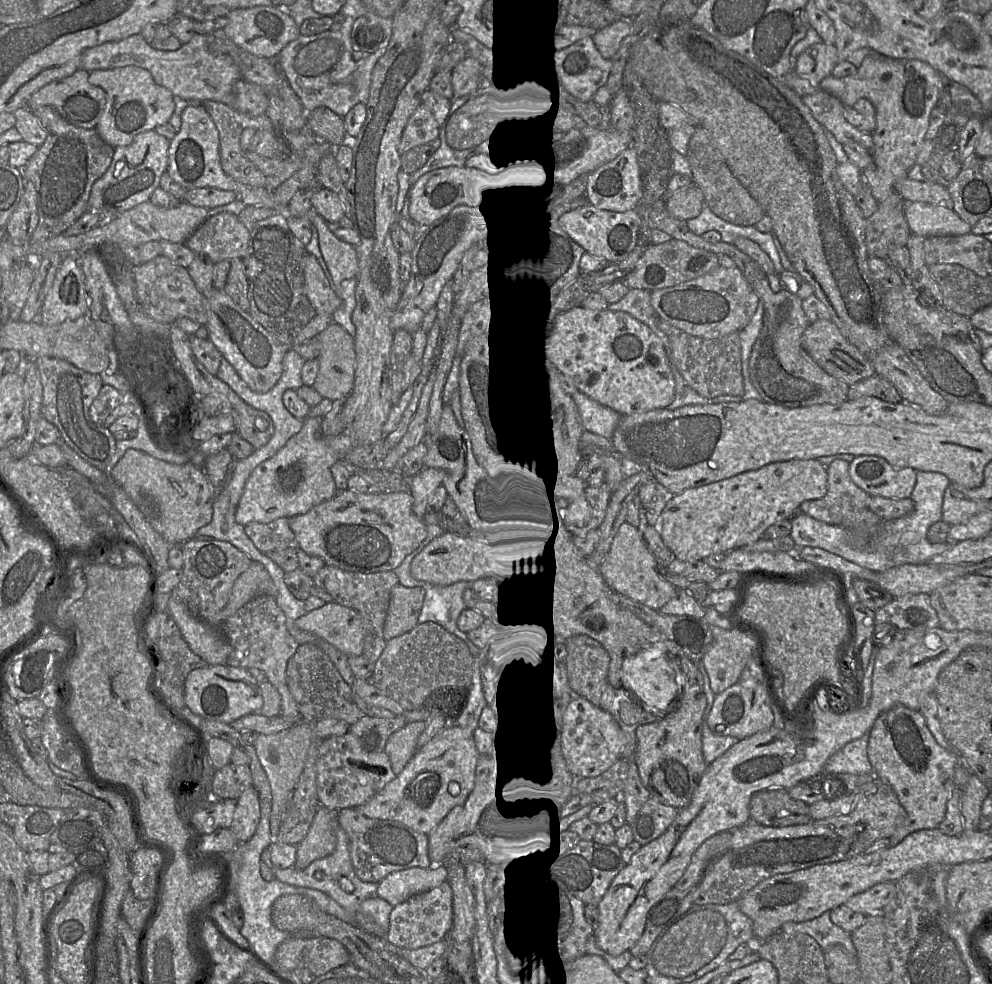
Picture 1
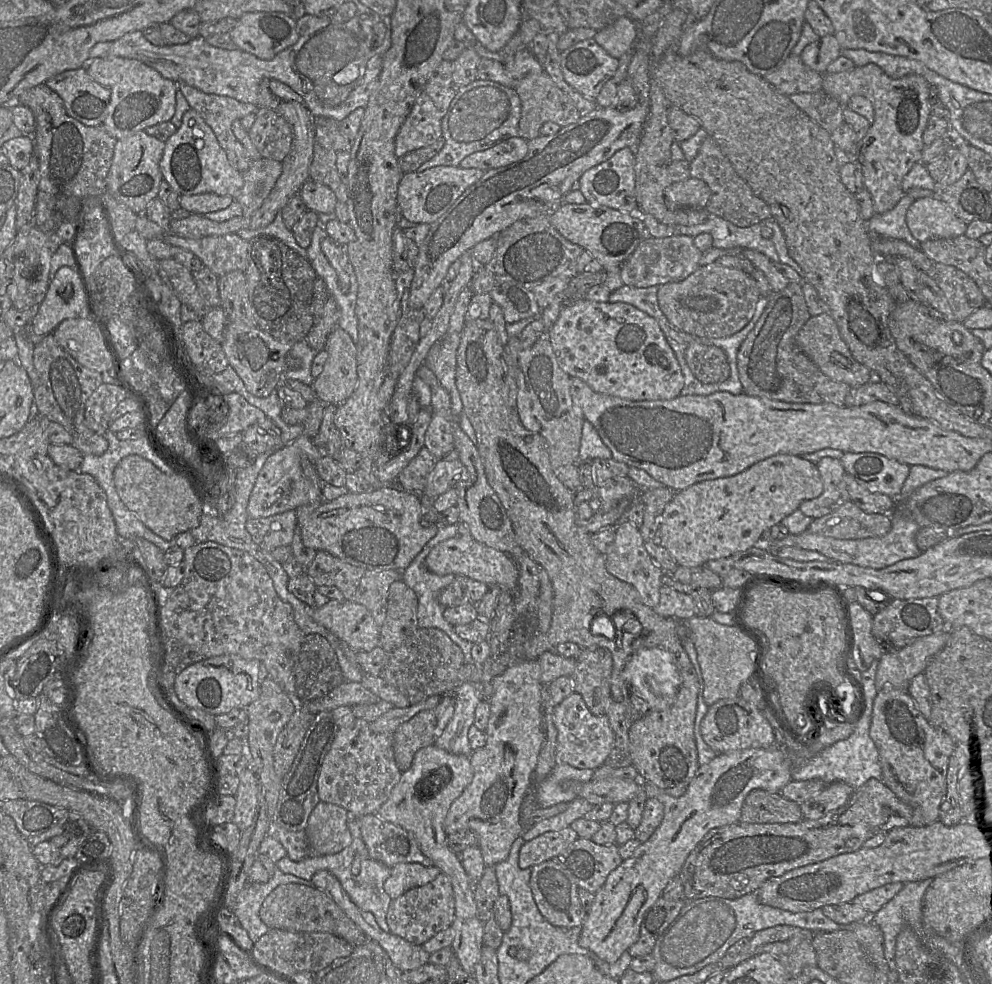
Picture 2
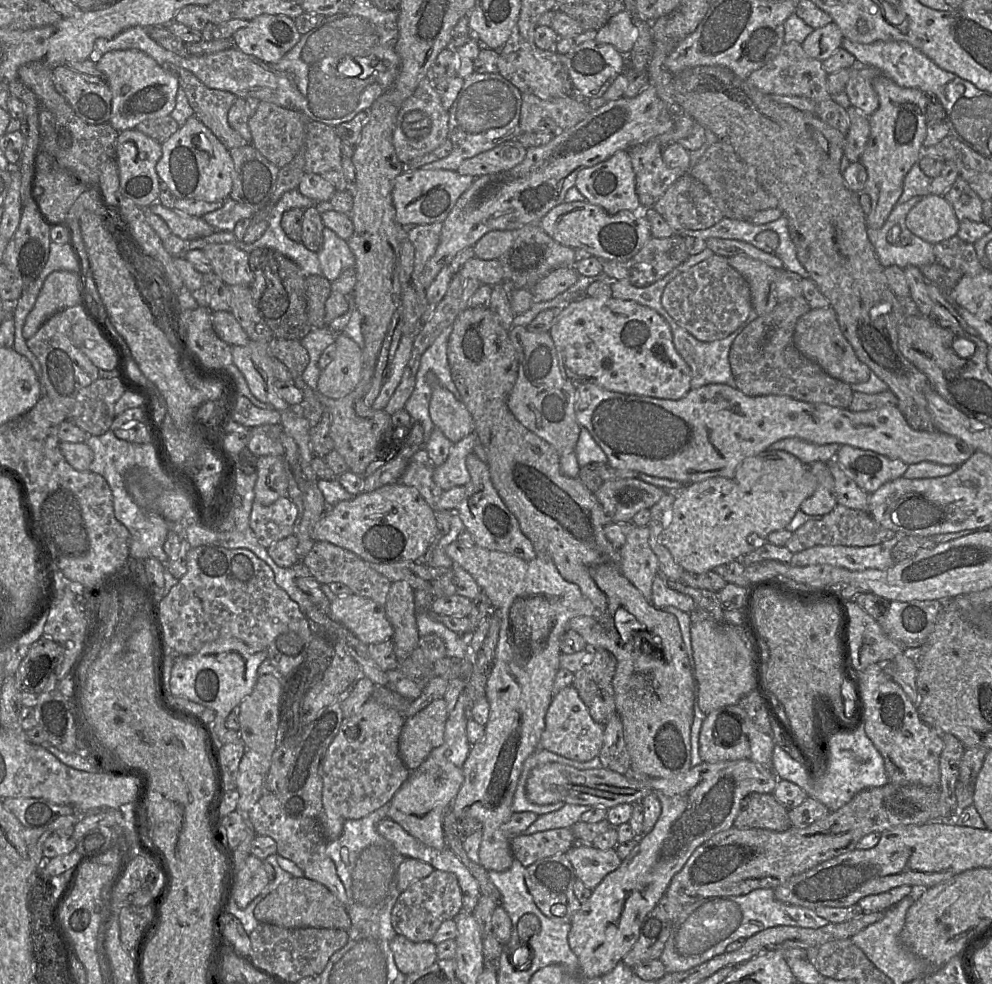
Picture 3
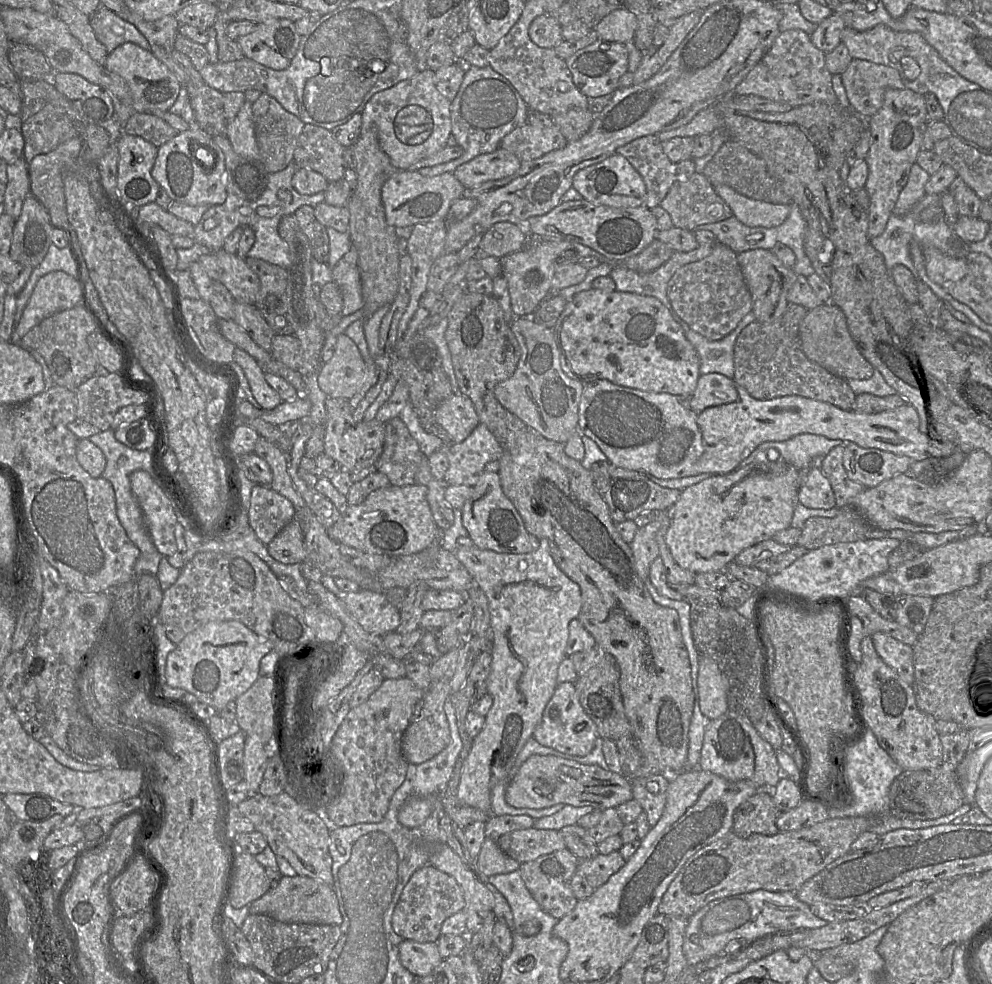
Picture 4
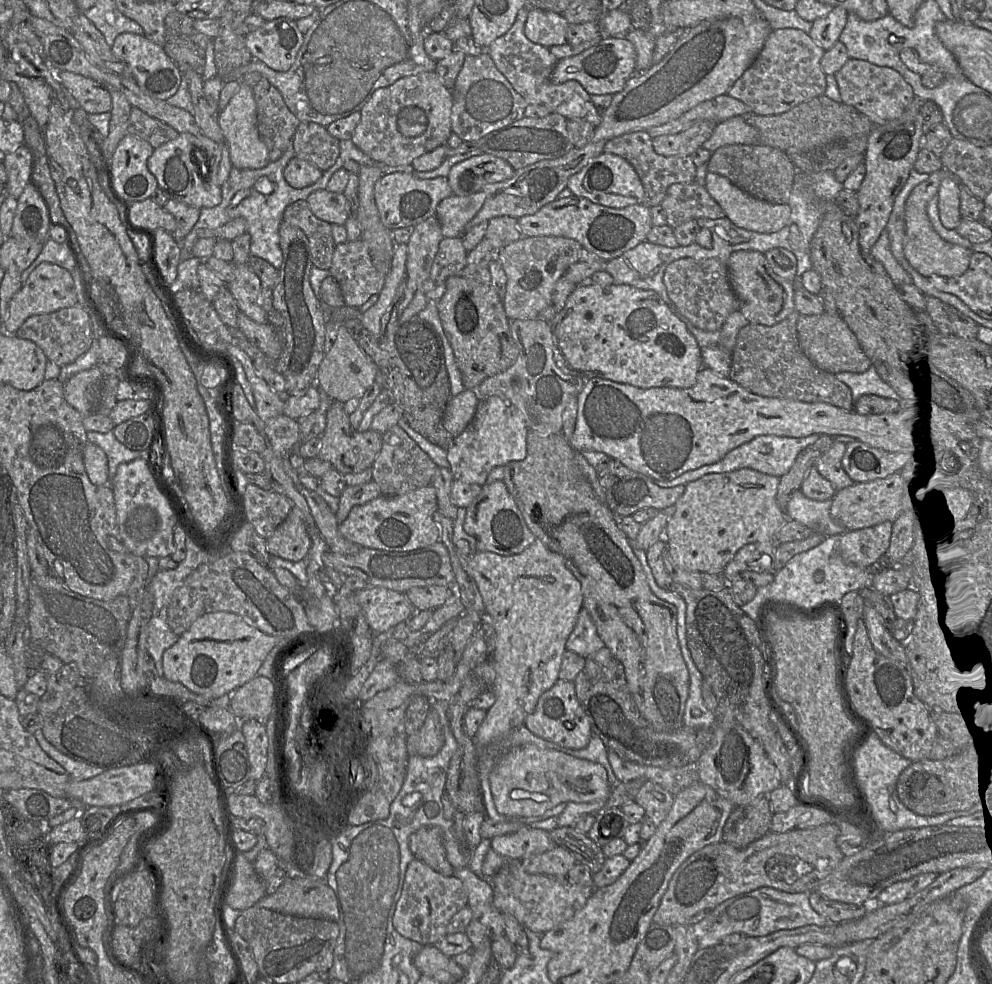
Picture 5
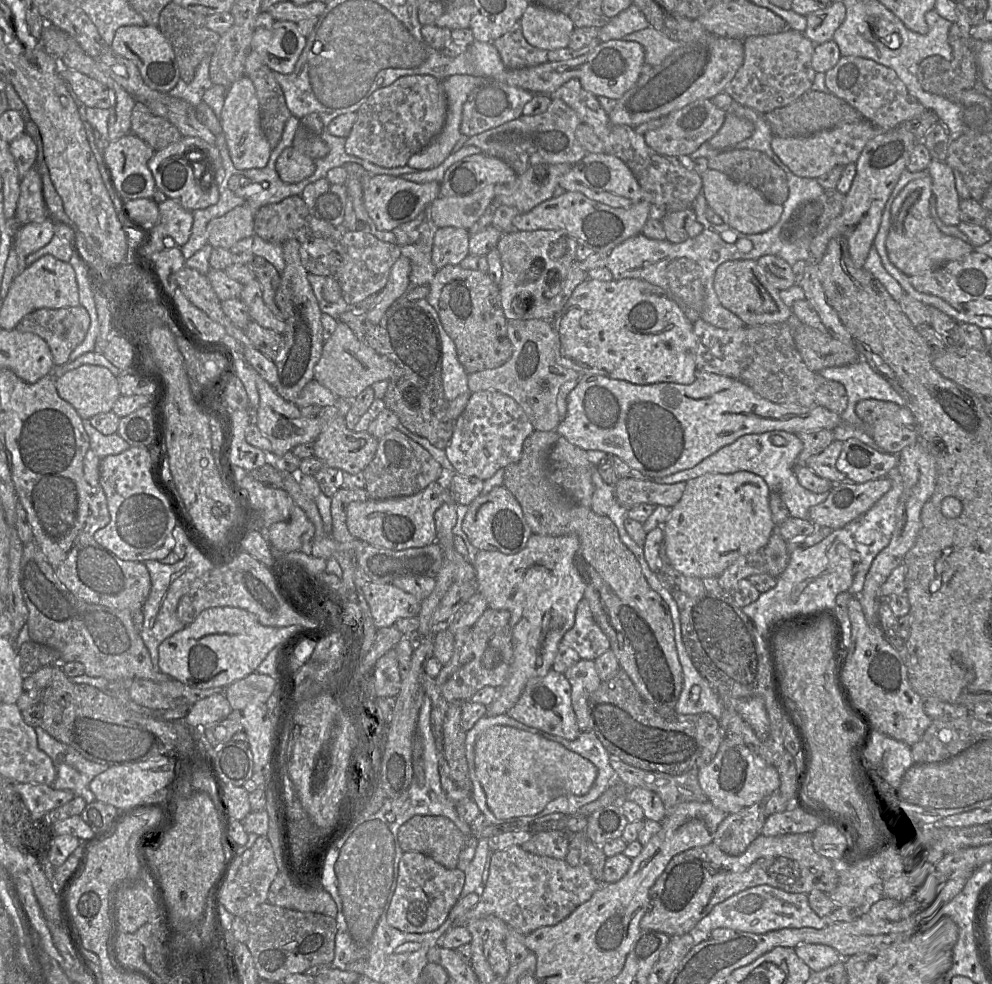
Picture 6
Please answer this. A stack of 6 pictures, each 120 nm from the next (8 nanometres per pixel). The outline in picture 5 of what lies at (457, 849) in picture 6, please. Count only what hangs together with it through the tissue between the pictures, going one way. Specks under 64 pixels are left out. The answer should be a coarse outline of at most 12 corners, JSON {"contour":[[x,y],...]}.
{"contour":[[424,826],[409,837],[415,858],[454,875],[442,830]]}

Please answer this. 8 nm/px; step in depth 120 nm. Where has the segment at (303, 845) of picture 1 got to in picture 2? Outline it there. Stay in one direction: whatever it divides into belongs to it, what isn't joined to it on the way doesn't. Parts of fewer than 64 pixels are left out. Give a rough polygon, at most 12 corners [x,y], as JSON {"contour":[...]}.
{"contour":[[320,801],[305,829],[310,855],[351,845],[350,814]]}

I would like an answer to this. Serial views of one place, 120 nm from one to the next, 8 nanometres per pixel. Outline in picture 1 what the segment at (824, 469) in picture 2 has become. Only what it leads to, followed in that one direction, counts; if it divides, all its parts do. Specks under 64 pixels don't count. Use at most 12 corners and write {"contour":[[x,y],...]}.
{"contour":[[849,463],[827,466],[828,489],[800,512],[828,524],[868,508]]}

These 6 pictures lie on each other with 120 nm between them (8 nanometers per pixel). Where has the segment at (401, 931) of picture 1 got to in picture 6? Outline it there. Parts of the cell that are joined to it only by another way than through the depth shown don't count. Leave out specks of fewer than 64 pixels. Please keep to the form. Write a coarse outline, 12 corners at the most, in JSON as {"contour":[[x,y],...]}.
{"contour":[[404,852],[387,923],[438,929],[465,872]]}

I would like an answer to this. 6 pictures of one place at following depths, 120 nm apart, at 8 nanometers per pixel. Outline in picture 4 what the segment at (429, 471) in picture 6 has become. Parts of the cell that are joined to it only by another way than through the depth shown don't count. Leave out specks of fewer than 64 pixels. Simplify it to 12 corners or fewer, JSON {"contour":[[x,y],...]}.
{"contour":[[400,417],[385,424],[375,467],[392,486],[415,484],[425,455]]}

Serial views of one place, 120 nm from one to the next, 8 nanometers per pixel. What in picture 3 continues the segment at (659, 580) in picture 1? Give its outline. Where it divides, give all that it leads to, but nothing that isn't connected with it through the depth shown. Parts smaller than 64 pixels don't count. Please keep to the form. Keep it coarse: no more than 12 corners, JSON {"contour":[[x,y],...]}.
{"contour":[[628,525],[620,572],[652,602],[659,561],[649,526]]}

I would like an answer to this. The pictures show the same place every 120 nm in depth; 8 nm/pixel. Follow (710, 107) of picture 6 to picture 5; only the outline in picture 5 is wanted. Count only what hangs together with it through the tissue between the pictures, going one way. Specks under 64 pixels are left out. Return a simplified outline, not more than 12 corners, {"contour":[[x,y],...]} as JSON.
{"contour":[[699,121],[677,134],[652,138],[656,153],[691,156],[717,123]]}

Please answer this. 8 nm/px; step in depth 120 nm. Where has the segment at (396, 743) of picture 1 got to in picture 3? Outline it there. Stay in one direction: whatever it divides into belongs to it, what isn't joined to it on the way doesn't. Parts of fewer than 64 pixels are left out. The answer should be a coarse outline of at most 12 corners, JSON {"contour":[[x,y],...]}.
{"contour":[[444,698],[406,718],[398,751],[410,771],[443,744]]}

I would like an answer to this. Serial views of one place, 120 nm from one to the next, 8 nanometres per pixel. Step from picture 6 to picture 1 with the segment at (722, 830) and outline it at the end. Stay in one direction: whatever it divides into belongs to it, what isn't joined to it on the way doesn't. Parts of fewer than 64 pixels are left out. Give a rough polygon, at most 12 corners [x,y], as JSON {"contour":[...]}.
{"contour":[[788,789],[750,799],[750,820],[769,827],[813,821]]}

